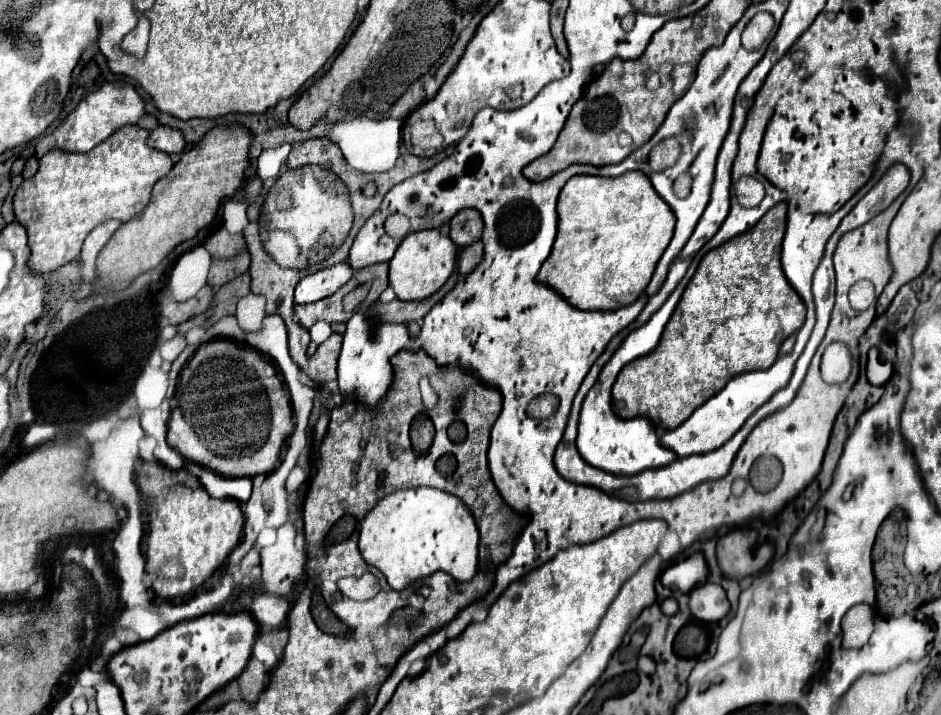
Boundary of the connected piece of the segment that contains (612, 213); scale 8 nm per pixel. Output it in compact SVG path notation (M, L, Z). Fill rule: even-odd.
M627 172L619 178L575 176L567 180L559 194L557 214L557 240L547 262L541 266L537 280L555 288L567 298L567 302L583 310L617 310L635 302L651 282L655 266L667 250L675 228L673 210L659 198L659 194L655 194L655 190L651 190L647 176L639 172Z

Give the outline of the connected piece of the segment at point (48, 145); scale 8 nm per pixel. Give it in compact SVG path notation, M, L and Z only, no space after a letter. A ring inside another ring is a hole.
M109 82L103 84L99 90L85 96L77 108L47 136L37 142L37 158L45 152L59 148L65 152L89 152L103 140L107 140L115 130L127 124L137 124L145 116L145 100L137 94L131 84L125 82Z

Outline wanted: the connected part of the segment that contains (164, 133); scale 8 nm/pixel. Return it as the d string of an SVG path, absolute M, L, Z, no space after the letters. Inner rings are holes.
M159 126L157 130L153 130L147 138L147 144L155 150L173 154L173 152L181 152L185 148L185 140L183 134L179 130L173 130L169 126Z

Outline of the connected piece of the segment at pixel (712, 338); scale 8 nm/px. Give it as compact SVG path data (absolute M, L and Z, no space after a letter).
M781 202L749 232L705 254L659 346L619 372L613 384L613 398L625 402L619 418L647 416L659 430L675 430L731 378L773 366L783 340L805 322L803 302L781 270L785 214L787 204Z

